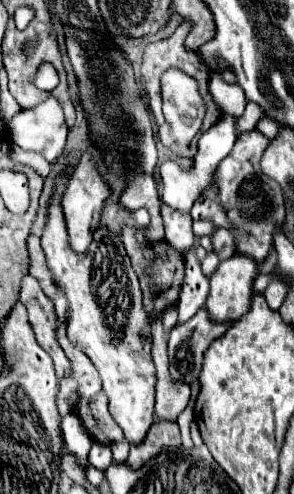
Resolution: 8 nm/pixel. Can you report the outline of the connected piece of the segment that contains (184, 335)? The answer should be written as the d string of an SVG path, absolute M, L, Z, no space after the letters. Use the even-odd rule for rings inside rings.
M200 308L188 322L176 324L168 338L172 378L186 382L192 372L200 372L204 352L230 324L232 322L212 322L206 308Z

